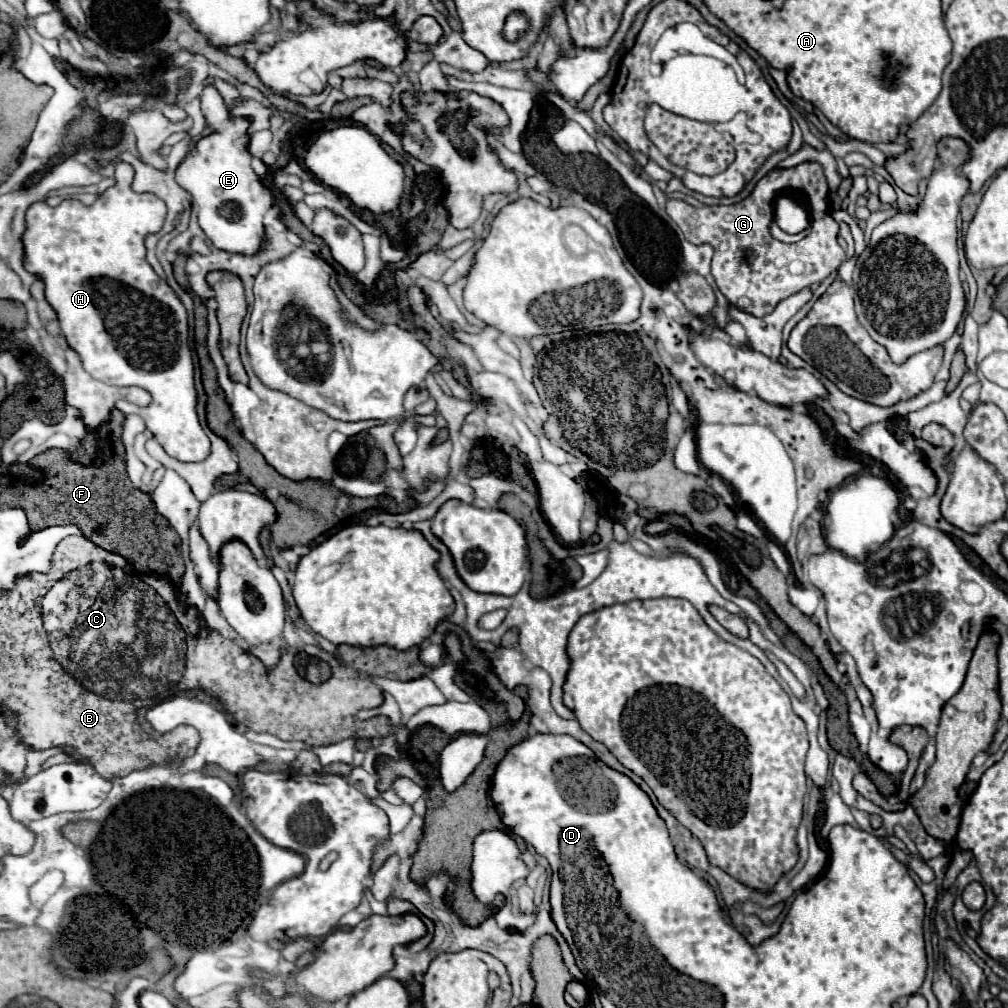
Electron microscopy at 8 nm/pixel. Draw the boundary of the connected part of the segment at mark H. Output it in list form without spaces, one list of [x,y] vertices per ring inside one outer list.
[[[114,162],[115,173],[114,178],[117,180],[115,186],[107,188],[91,206],[83,206],[79,200],[63,200],[59,206],[51,208],[47,206],[45,202],[35,202],[27,214],[25,214],[25,232],[21,236],[23,240],[23,266],[29,274],[37,276],[39,280],[43,280],[47,292],[45,292],[45,300],[51,304],[51,308],[57,312],[57,320],[59,320],[59,326],[61,326],[61,332],[67,340],[67,344],[79,354],[81,362],[83,362],[83,368],[95,378],[95,380],[101,380],[105,384],[111,384],[111,386],[139,386],[139,388],[145,388],[149,394],[151,394],[151,404],[147,408],[139,408],[135,404],[125,404],[125,406],[117,406],[121,412],[125,414],[137,414],[143,418],[145,426],[153,432],[155,440],[165,448],[165,452],[181,462],[197,462],[197,460],[205,460],[205,456],[209,454],[209,438],[205,436],[201,424],[199,424],[199,418],[197,418],[197,412],[195,412],[195,404],[197,404],[197,392],[193,388],[193,360],[191,360],[191,350],[189,350],[189,344],[187,344],[187,336],[189,336],[189,326],[187,326],[187,312],[185,312],[185,306],[181,304],[181,300],[175,296],[175,292],[169,288],[169,284],[165,280],[161,280],[153,268],[147,264],[145,260],[145,246],[143,246],[143,240],[147,234],[153,234],[153,232],[159,232],[161,226],[163,226],[163,220],[165,220],[165,202],[161,198],[157,198],[155,194],[137,194],[131,190],[129,182],[133,180],[133,168],[125,162]]]

